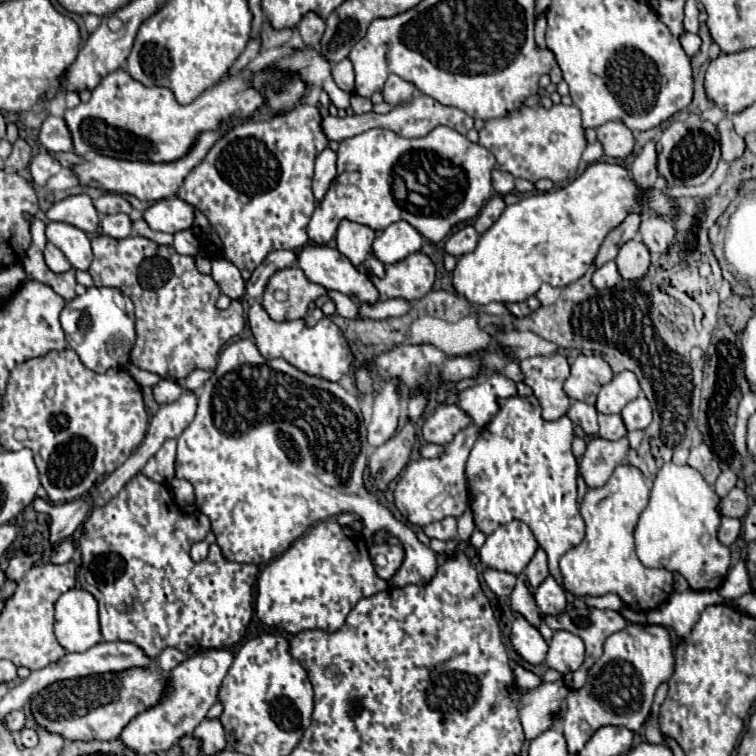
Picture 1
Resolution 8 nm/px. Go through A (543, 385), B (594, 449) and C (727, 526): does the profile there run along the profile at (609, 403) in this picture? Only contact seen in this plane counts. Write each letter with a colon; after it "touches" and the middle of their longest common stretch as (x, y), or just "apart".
A: apart
B: apart
C: apart

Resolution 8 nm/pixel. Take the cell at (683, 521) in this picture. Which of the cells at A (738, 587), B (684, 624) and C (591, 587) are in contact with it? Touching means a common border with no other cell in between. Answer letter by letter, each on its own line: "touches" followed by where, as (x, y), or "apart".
A: touches (724, 578)
B: touches (702, 590)
C: touches (634, 539)

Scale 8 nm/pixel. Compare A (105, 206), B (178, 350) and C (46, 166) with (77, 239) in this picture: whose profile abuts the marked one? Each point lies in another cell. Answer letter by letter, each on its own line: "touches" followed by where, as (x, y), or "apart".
A: apart
B: touches (92, 255)
C: apart

